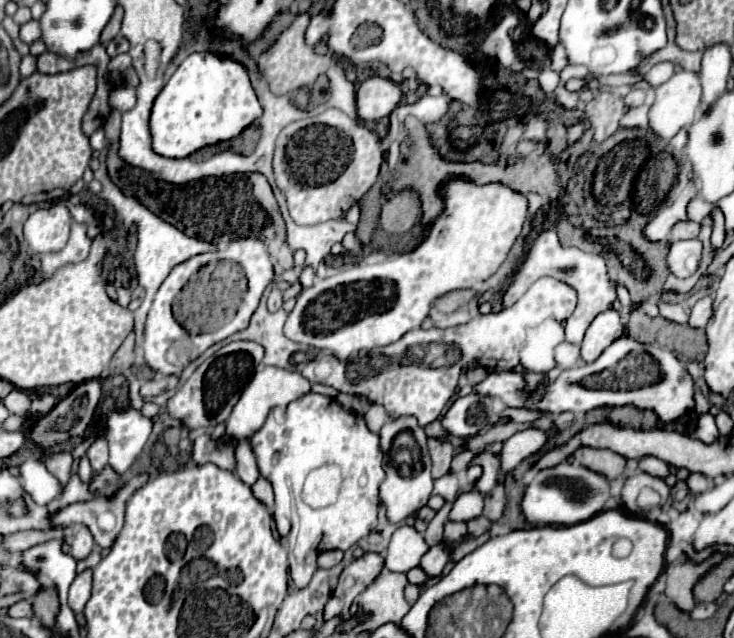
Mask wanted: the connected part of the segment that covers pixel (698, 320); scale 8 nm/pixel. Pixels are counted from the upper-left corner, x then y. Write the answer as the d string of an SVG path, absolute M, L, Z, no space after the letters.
M704 297L700 299L690 313L690 325L692 327L706 327L708 319L712 315L712 297Z

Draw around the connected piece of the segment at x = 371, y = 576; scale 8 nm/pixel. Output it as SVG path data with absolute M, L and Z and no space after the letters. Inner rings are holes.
M364 553L360 559L354 559L344 571L338 581L338 587L334 589L332 597L338 595L338 615L348 615L348 609L356 595L360 595L384 569L384 559L378 553ZM346 583L350 583L350 589L346 589ZM344 595L344 601L340 597Z

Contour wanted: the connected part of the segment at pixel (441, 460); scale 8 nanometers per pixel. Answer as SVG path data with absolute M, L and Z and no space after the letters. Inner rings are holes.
M428 439L428 449L430 449L430 457L432 457L432 477L438 479L444 473L450 471L450 461L454 457L454 447L452 445L444 445L438 439Z

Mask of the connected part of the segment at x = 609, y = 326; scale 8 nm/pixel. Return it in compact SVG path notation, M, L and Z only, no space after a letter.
M608 309L606 313L600 313L588 327L586 337L582 341L582 361L596 361L602 355L602 351L622 335L624 325L620 321L620 311Z

